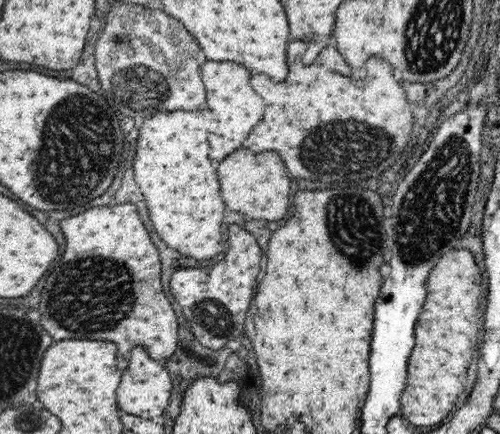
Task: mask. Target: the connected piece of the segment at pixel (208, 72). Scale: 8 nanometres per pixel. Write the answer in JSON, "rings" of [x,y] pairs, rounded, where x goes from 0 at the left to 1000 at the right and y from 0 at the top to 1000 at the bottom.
{"rings":[[[404,138],[402,147],[402,180],[412,203],[412,244],[420,249],[420,258],[428,258],[428,267],[436,267],[440,309],[448,309],[448,318],[428,318],[420,332],[428,332],[436,346],[428,350],[428,369],[444,369],[452,364],[452,355],[476,341],[484,323],[496,313],[496,304],[504,300],[504,290],[520,281],[528,258],[528,230],[504,207],[500,171],[488,152],[468,143],[424,143],[424,138],[416,143]]]}

